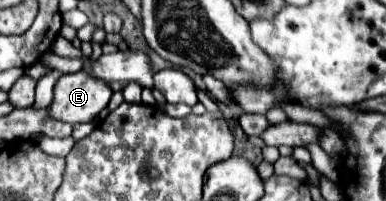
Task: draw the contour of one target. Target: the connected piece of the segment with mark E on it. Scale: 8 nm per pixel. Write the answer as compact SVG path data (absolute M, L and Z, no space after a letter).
M85 71L61 75L55 85L55 99L49 113L51 117L71 125L87 123L107 107L111 95L113 91L105 81L95 79Z

